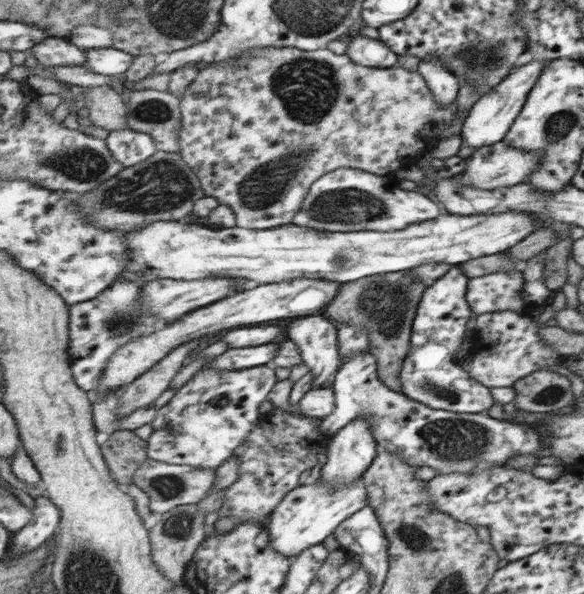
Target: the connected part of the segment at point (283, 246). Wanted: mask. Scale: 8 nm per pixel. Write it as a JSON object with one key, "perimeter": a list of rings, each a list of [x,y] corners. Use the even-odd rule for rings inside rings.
{"perimeter":[[[506,211],[505,213],[494,213],[490,215],[478,215],[478,216],[458,216],[452,214],[443,214],[442,216],[436,217],[434,220],[424,221],[418,224],[410,225],[406,230],[402,229],[398,232],[374,232],[374,231],[360,231],[360,232],[320,232],[314,229],[304,228],[293,224],[280,225],[279,227],[272,229],[243,229],[242,227],[234,227],[228,229],[222,229],[222,231],[214,231],[214,229],[208,229],[208,227],[202,227],[198,224],[186,224],[179,223],[178,221],[160,221],[151,224],[142,230],[137,230],[130,233],[130,246],[132,246],[132,263],[128,265],[126,273],[120,277],[118,283],[123,281],[140,281],[141,283],[148,283],[157,280],[165,279],[176,279],[180,281],[200,281],[206,279],[206,277],[224,277],[224,275],[232,275],[232,277],[246,277],[246,279],[254,279],[256,283],[279,283],[280,281],[288,281],[293,279],[299,279],[300,277],[322,279],[323,281],[338,281],[341,284],[357,281],[364,279],[368,276],[377,276],[378,274],[402,272],[403,270],[411,270],[418,266],[430,262],[442,262],[450,264],[464,264],[468,260],[476,260],[484,256],[494,256],[500,252],[506,252],[510,247],[514,247],[520,240],[528,235],[533,234],[537,231],[541,221],[537,219],[539,215],[532,212],[518,212],[518,211]]]}

